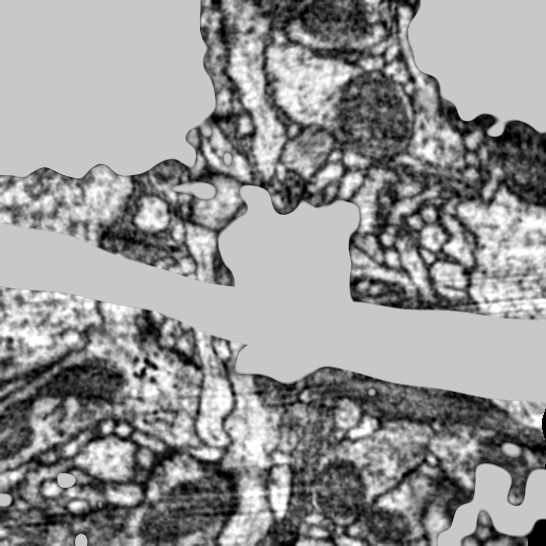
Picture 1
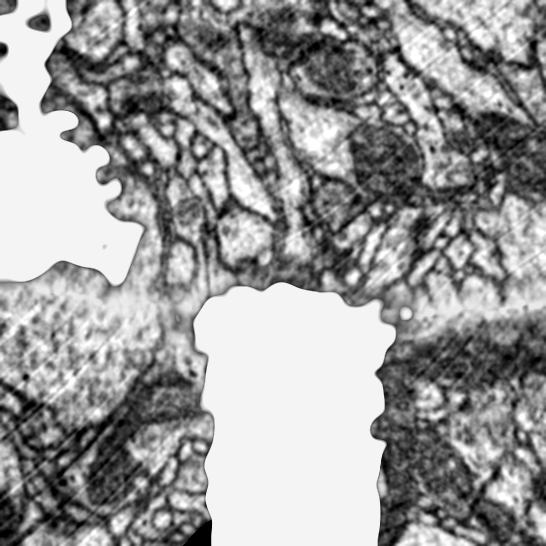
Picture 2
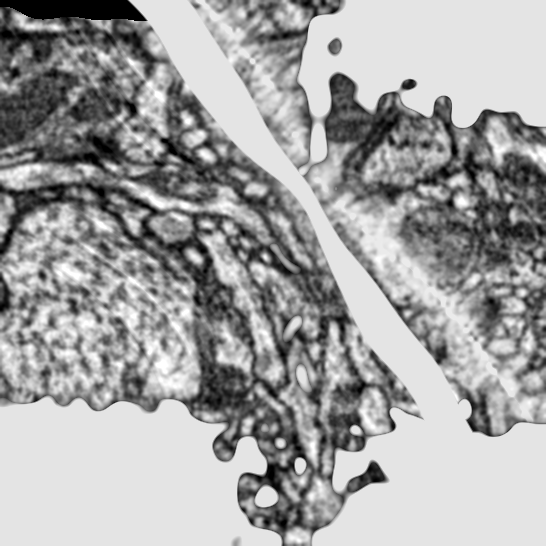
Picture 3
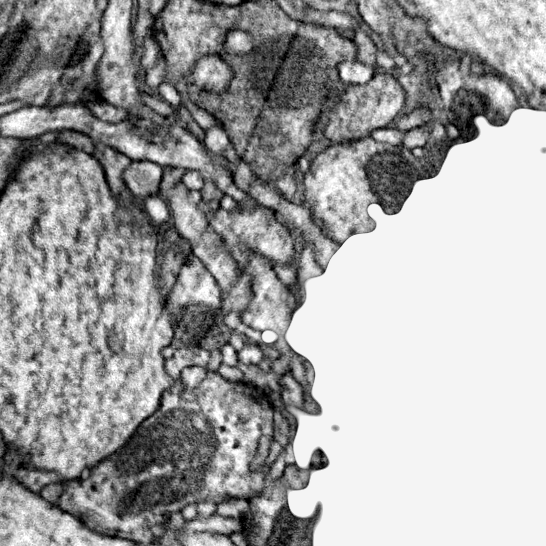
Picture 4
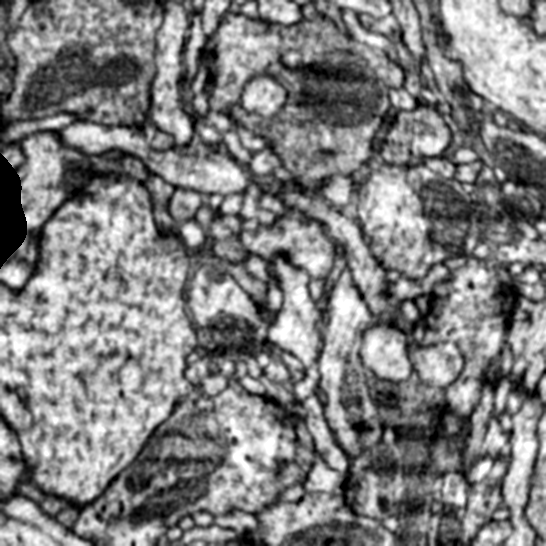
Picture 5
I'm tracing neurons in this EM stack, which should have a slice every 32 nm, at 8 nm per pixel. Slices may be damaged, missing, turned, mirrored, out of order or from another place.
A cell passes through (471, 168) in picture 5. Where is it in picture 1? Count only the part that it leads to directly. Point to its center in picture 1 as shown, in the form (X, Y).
(397, 72)

